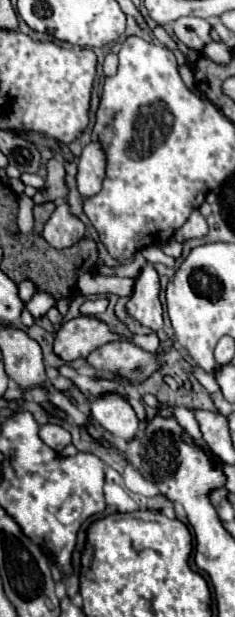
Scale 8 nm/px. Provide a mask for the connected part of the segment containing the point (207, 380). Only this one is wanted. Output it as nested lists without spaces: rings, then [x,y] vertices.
[[[195,366],[193,368],[193,376],[201,382],[201,386],[207,390],[207,392],[217,392],[219,388],[217,388],[217,382],[215,382],[215,378],[211,376],[211,374],[207,374],[203,368],[199,368],[199,366]]]

